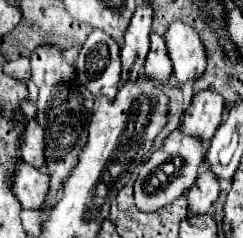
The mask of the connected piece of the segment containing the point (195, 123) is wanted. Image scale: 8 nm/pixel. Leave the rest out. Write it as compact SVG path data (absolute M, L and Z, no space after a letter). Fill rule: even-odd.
M211 91L195 93L189 109L183 115L181 131L185 135L195 135L201 137L203 141L209 141L217 131L219 121L223 119L223 109L225 109L225 101L223 97L219 97L219 93L211 93Z

